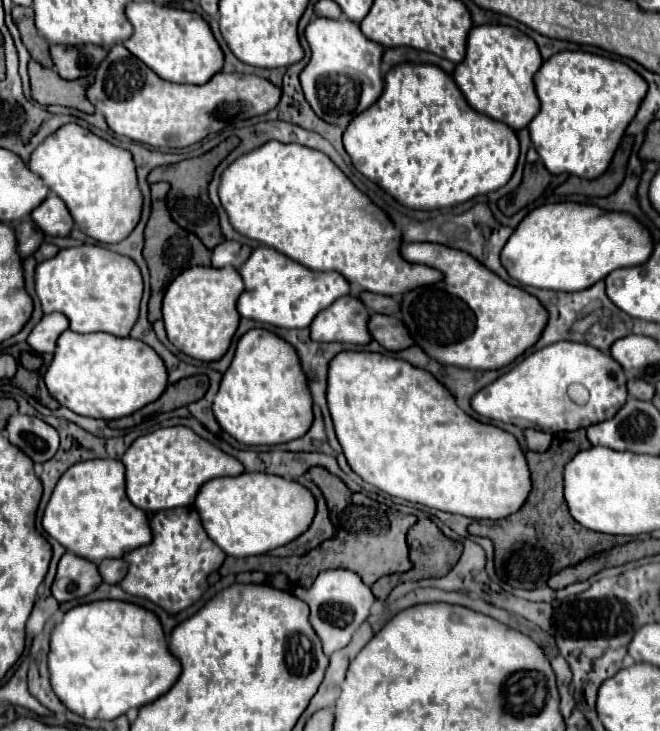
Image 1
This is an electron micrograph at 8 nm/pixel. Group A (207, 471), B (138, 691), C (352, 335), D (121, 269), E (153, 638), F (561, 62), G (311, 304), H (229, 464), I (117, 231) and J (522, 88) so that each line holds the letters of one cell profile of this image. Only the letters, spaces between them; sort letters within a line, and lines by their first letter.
A H
B E
C
D
F
G
I
J

